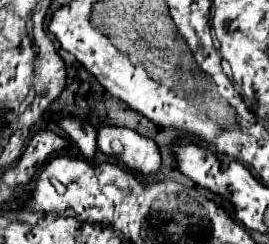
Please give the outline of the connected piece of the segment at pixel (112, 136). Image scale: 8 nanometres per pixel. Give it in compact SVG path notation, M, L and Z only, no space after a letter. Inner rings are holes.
M99 127L97 147L105 155L123 163L127 169L137 169L145 175L155 173L161 167L161 155L155 141L127 127Z

